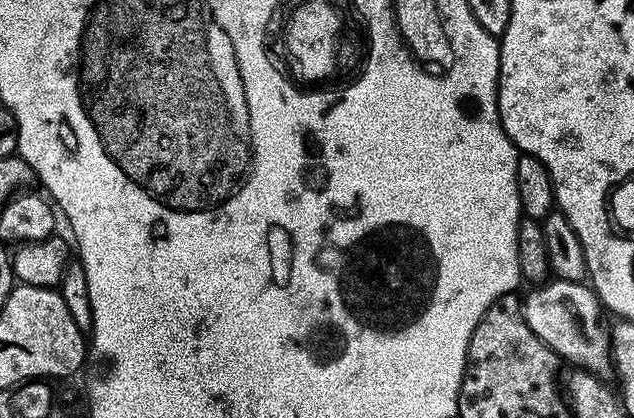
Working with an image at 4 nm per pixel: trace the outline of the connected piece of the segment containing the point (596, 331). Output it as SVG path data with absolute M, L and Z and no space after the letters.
M557 278L529 289L532 290L523 296L521 309L534 335L555 351L563 362L574 363L573 366L599 377L609 376L614 367L611 361L611 332L602 321L602 306L595 290L583 282Z

